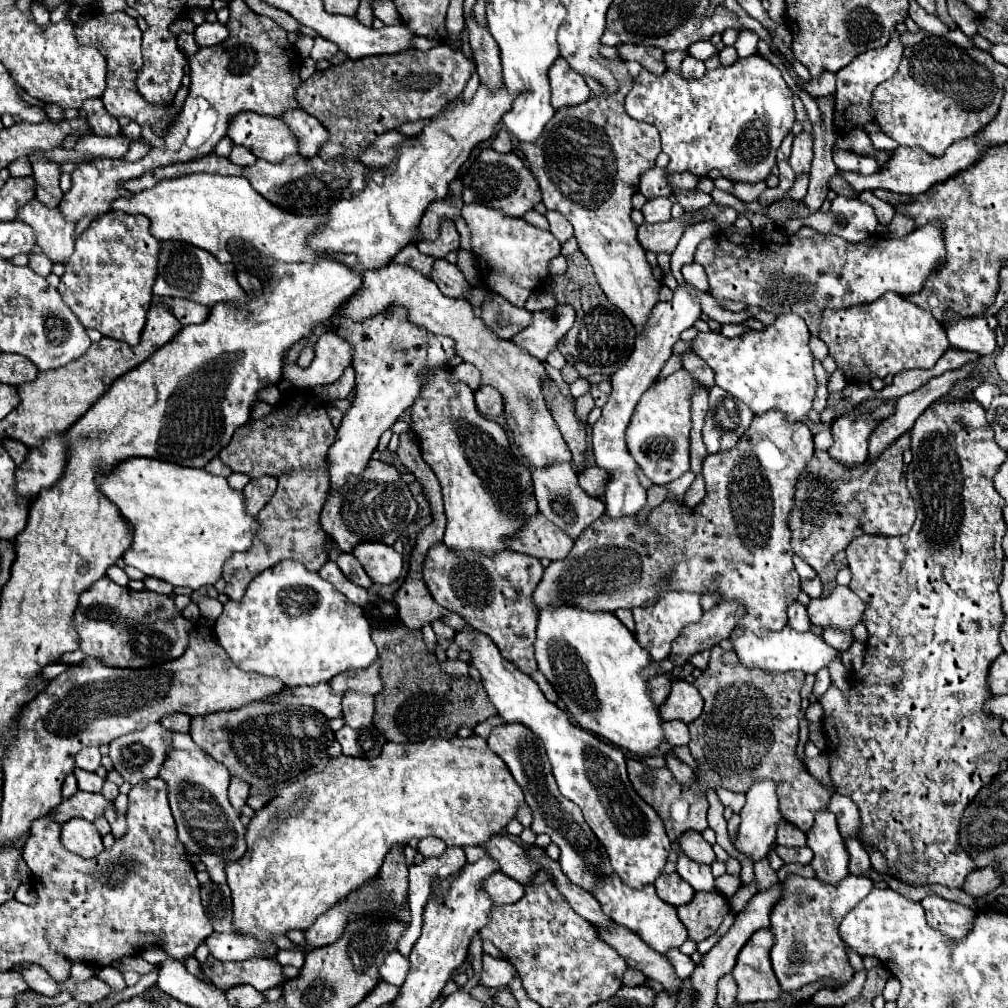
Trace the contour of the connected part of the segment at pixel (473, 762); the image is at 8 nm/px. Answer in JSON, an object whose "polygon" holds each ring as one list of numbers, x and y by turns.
{"polygon":[[470,735,466,739,462,739,462,737,452,737,452,739,436,737,436,739,426,739,424,743,386,743,382,753,378,757,374,757,374,759,338,755,338,757,330,759,330,763,326,765,326,769,322,773,311,774,302,780,284,785,278,789,266,805,266,809,256,811,256,815,252,817,250,825,246,827,248,849,246,849,244,857,240,857,238,861,230,861,230,865,226,867,228,887,232,891,232,901,234,901,234,931,254,935,258,941,262,941,264,945,270,947,266,951,266,957,274,957,276,955,276,947,270,941,272,933,282,933,284,935,290,929,300,929,300,931,308,929,316,921,318,915,326,913,332,905,336,905,340,899,344,899,352,889,356,889,358,885,362,885,368,879,372,879,380,871,382,859,390,851,390,847,394,843,408,845,408,841,412,837,424,839,424,837,432,835,432,837,440,837,446,845,458,845,458,847,484,845,494,833,504,831,504,827,516,817,516,813,518,813,518,809,522,805,524,805,524,797,522,797,520,785,514,781,512,773,506,769,506,763,488,747,486,739,480,737,480,735]]}

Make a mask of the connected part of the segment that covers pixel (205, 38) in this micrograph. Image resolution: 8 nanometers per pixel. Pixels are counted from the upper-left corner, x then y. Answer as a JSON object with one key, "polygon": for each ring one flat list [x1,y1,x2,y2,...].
{"polygon":[[218,21,216,23,202,23,194,31,194,39,200,47,218,45,218,41,224,41,226,37,228,37,228,29]]}

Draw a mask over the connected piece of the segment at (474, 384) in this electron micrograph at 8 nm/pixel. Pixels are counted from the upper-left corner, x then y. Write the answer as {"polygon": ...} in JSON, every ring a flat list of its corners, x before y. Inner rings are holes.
{"polygon":[[460,363,458,367,454,367,454,377,462,379,464,383,468,383,472,389,478,389,480,383,480,375,474,371,474,365,468,363]]}

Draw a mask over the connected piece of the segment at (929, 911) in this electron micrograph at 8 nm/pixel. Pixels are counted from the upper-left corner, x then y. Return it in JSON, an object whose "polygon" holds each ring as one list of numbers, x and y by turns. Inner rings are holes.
{"polygon":[[938,895,922,899,922,907,926,911,926,923,952,939,966,937,966,933,970,933,974,925,976,913,972,909,958,905,954,901,946,901]]}

